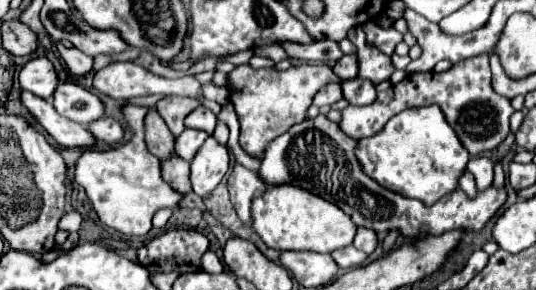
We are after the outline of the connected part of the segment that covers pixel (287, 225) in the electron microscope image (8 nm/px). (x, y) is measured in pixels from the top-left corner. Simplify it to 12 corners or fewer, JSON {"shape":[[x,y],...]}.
{"shape":[[292,184],[252,202],[252,230],[274,250],[330,254],[354,222]]}

